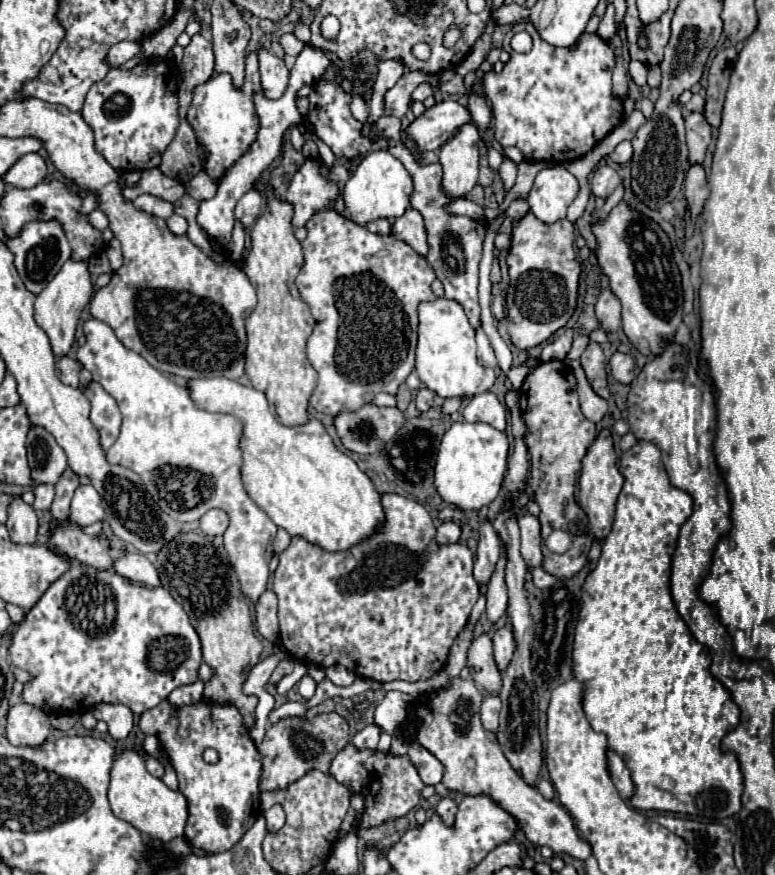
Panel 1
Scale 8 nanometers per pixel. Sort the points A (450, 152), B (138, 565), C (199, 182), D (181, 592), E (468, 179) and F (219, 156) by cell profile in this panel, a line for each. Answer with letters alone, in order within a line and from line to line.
A E
B
C
D
F

